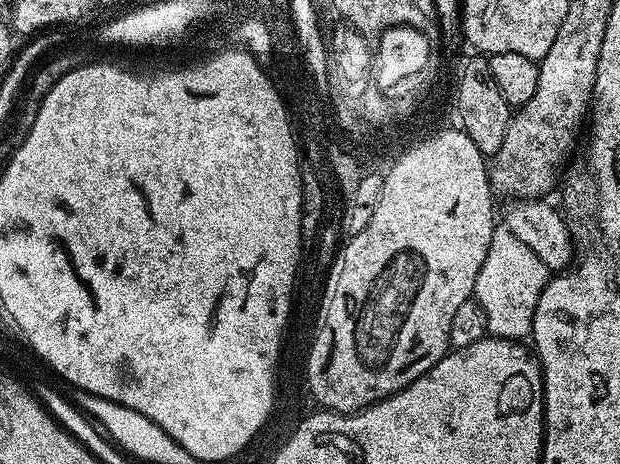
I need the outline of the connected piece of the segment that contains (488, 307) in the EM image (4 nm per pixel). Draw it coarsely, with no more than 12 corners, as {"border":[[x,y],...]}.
{"border":[[498,227],[473,287],[488,335],[532,333],[545,263]]}

